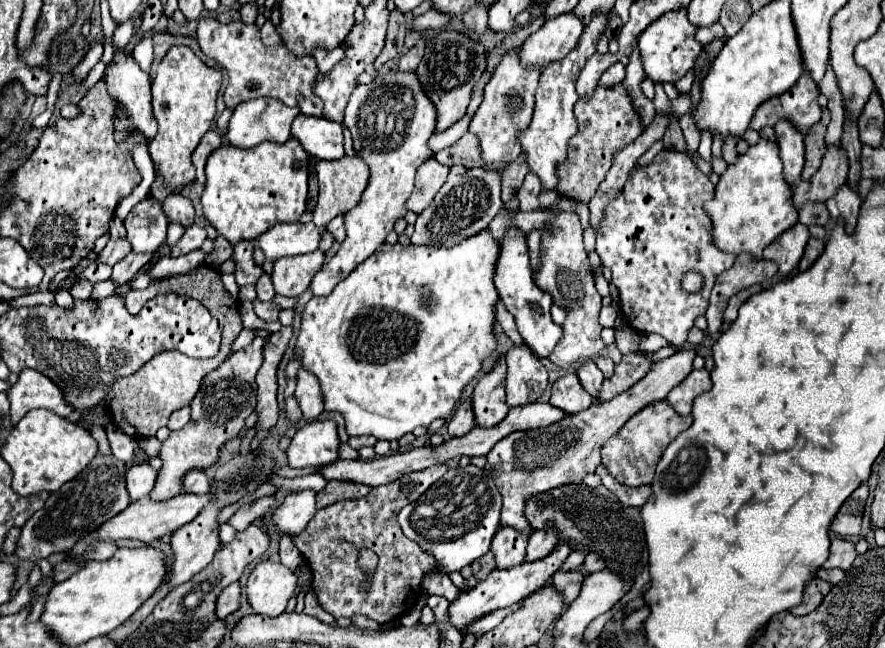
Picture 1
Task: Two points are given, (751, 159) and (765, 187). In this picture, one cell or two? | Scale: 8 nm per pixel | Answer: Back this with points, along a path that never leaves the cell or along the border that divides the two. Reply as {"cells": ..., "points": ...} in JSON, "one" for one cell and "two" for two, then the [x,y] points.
{"cells":"one","points":[[760,170]]}

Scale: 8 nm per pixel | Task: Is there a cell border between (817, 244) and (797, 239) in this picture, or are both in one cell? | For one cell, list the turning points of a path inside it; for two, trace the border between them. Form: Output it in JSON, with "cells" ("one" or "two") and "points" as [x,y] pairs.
{"cells":"two","points":[[796,271],[796,268],[798,267],[799,261],[801,260],[803,253],[805,252],[805,247],[807,246],[807,243],[809,242],[810,238]]}

